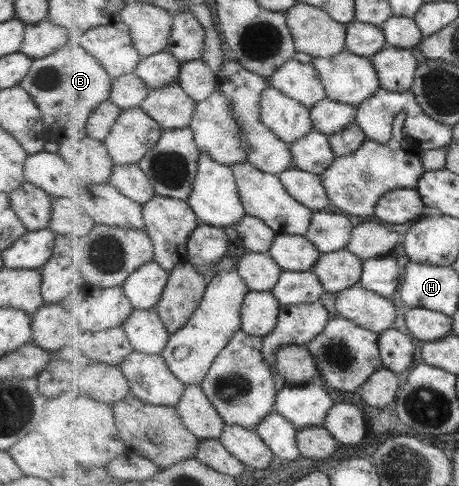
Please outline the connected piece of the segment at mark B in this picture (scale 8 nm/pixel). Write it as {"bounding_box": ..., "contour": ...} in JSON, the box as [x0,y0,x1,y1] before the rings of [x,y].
{"bounding_box":[17,44,114,147],"contour":[[[67,44],[54,53],[46,55],[46,57],[32,59],[26,75],[19,81],[17,86],[28,93],[28,96],[32,98],[32,102],[39,110],[44,125],[43,137],[52,147],[63,139],[84,139],[89,137],[87,133],[88,119],[101,104],[110,100],[113,80],[114,78],[107,72],[107,69],[104,69],[104,66],[96,57],[88,53],[87,49],[80,45],[72,46]]]}

